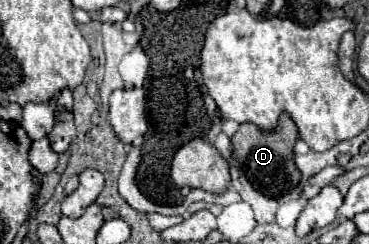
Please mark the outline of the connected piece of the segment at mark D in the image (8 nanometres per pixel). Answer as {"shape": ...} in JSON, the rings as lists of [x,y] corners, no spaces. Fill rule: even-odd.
{"shape":[[[288,113],[280,115],[278,125],[272,131],[262,131],[254,123],[242,123],[238,131],[232,135],[234,159],[240,163],[246,179],[254,185],[254,189],[262,191],[268,197],[280,197],[294,189],[300,183],[300,171],[294,165],[292,147],[298,141],[298,129]]]}

